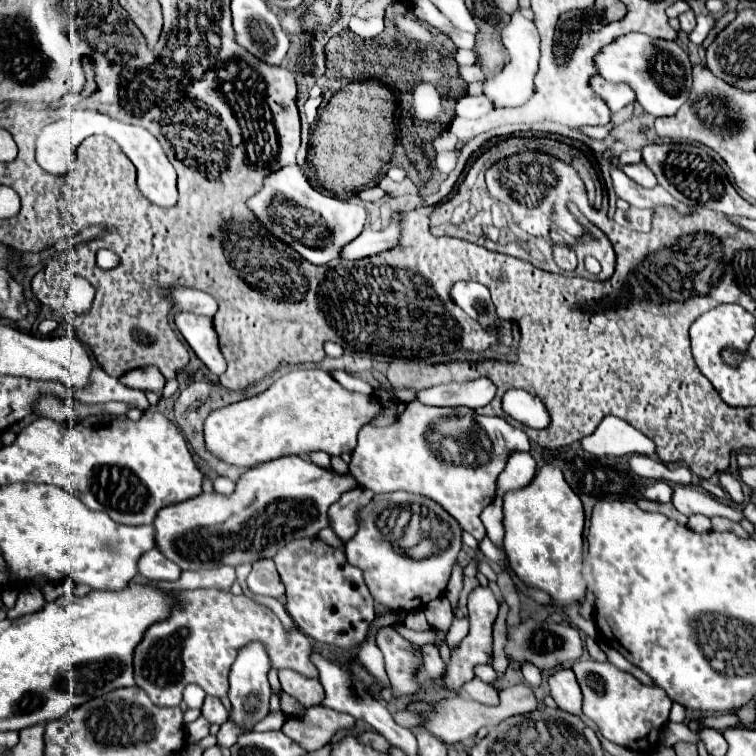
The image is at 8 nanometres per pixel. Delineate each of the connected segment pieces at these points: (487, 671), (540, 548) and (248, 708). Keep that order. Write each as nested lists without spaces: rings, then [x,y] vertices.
[[[490,664],[477,666],[477,678],[486,683],[493,683],[497,680],[497,673]]]
[[[545,464],[525,488],[507,492],[503,496],[503,516],[505,550],[517,578],[529,588],[547,592],[553,598],[553,608],[579,604],[587,590],[581,574],[585,510],[561,470]]]
[[[251,640],[239,650],[237,660],[233,662],[231,674],[229,674],[229,684],[231,684],[229,700],[233,704],[233,712],[229,716],[231,720],[235,720],[245,728],[251,728],[255,722],[259,722],[269,714],[269,698],[271,698],[271,686],[267,680],[269,670],[271,670],[271,658],[263,642]]]

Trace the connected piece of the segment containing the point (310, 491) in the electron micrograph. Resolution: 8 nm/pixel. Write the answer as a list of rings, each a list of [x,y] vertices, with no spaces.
[[[285,456],[271,462],[263,462],[241,474],[241,478],[235,482],[235,492],[229,496],[219,492],[203,492],[191,500],[163,508],[153,524],[157,530],[157,548],[169,560],[179,564],[181,570],[211,570],[225,564],[239,566],[245,562],[273,558],[287,542],[315,536],[321,528],[329,526],[327,508],[337,502],[343,492],[355,486],[357,482],[351,474],[341,476],[333,470],[319,468],[311,460],[305,460],[301,456]]]

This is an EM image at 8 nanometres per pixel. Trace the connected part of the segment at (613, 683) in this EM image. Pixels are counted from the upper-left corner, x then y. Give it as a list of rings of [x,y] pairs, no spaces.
[[[579,660],[573,664],[573,672],[583,692],[583,714],[597,724],[607,740],[629,750],[637,748],[637,752],[655,750],[673,704],[659,686],[645,686],[633,674],[619,670],[609,662]]]

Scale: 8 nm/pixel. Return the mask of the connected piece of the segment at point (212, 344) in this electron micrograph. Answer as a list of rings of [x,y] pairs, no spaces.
[[[181,312],[175,316],[175,324],[179,332],[183,334],[185,342],[193,348],[197,358],[213,372],[223,374],[225,372],[225,360],[219,350],[219,334],[213,326],[213,320],[208,317],[199,317],[194,314]]]

